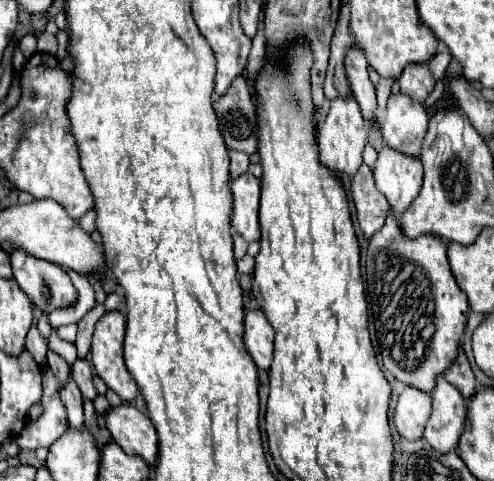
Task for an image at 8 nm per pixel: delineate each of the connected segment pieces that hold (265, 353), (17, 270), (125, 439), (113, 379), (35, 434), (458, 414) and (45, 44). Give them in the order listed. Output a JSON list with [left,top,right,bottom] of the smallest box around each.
[[243,309,273,369],[11,249,77,313],[103,405,157,465],[91,311,139,401],[17,377,67,449],[423,375,467,453],[37,33,57,55]]

